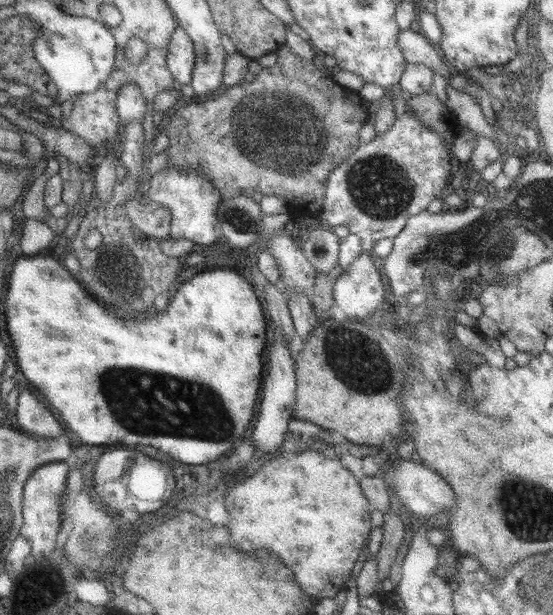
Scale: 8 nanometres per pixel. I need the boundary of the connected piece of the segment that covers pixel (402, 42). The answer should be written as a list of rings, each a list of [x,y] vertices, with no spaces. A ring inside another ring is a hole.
[[[410,29],[401,30],[397,39],[405,63],[421,64],[434,74],[446,77],[450,67],[446,65],[439,49],[430,43],[420,32]]]

